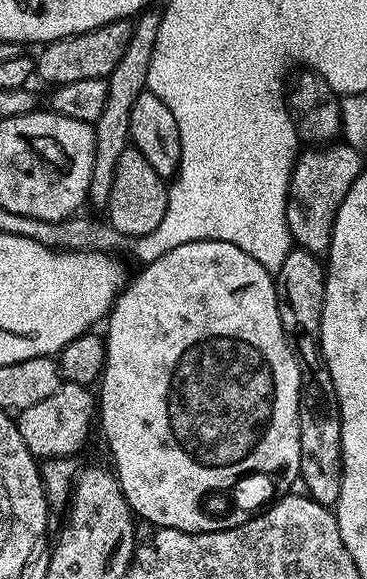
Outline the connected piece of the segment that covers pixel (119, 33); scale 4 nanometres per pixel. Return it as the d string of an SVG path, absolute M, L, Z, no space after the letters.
M129 19L113 20L99 28L81 32L75 36L65 36L63 40L51 40L36 56L36 76L49 86L61 86L68 82L80 82L83 78L100 78L106 80L116 62L128 50L132 38L133 23Z

